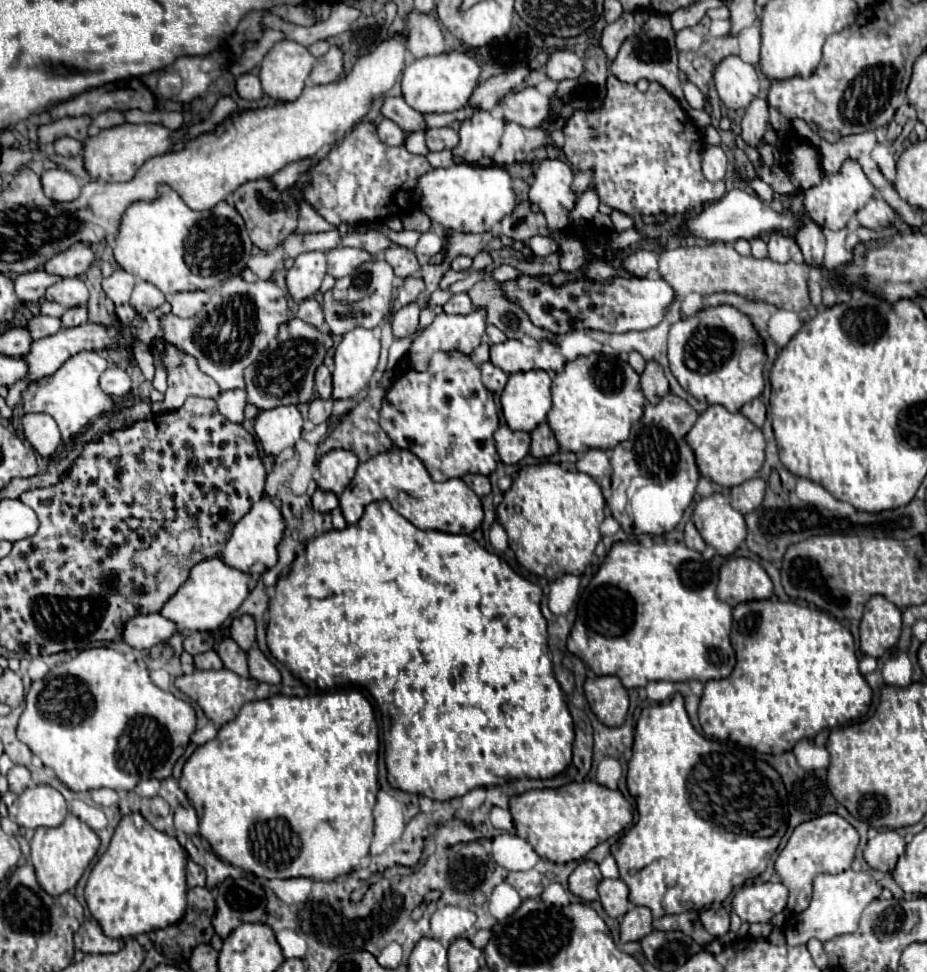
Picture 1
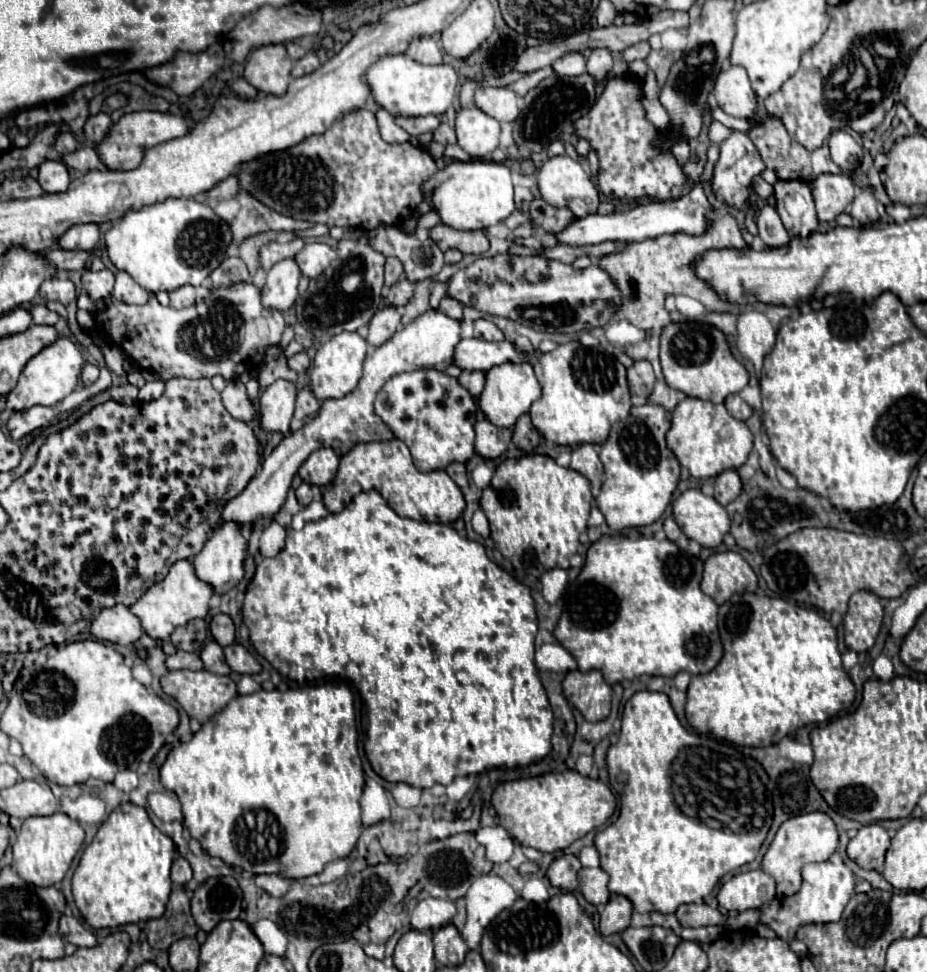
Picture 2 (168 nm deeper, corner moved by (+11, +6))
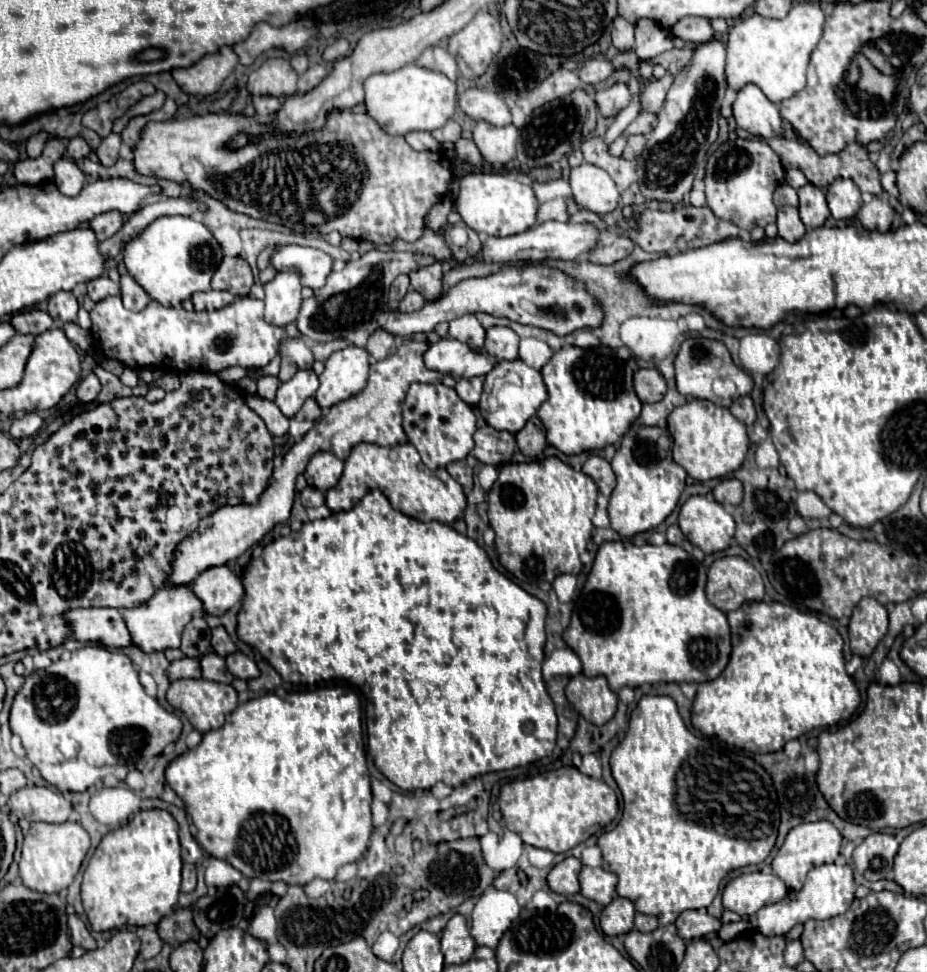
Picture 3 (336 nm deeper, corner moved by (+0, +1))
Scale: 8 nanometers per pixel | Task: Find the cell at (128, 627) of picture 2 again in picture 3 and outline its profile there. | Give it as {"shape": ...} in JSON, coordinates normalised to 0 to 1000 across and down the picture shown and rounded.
{"shape":[[[91,626],[73,632],[78,640],[78,656],[86,660],[106,660],[114,667],[142,665],[142,654],[136,646],[129,628],[121,626]]]}

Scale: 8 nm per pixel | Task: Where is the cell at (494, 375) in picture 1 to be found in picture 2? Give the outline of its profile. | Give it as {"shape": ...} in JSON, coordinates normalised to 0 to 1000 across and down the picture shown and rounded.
{"shape":[[[497,382],[497,386],[493,388],[495,396],[499,400],[504,400],[510,408],[517,408],[517,404],[521,402],[521,394],[523,394],[523,384],[521,382]]]}

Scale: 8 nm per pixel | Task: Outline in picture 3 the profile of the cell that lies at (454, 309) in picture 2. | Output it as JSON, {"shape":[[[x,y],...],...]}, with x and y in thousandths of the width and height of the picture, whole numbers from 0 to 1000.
{"shape":[[[501,323],[485,331],[485,346],[501,354],[507,354],[509,358],[520,360],[522,344],[524,344],[524,340],[518,335],[518,331],[513,329],[511,323]]]}

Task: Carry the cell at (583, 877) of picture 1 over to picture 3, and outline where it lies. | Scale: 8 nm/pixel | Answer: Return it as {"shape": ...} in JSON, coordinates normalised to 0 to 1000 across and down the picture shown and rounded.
{"shape":[[[613,881],[604,889],[595,893],[591,899],[591,912],[600,920],[624,920],[626,909],[624,909],[624,899],[628,895],[628,887],[619,881]]]}

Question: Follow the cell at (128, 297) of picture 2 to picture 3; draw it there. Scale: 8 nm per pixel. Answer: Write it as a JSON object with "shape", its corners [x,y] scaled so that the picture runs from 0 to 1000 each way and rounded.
{"shape":[[[134,282],[129,286],[129,298],[132,298],[132,309],[134,309],[134,317],[151,321],[162,313],[162,305],[157,302],[157,298],[138,282]]]}

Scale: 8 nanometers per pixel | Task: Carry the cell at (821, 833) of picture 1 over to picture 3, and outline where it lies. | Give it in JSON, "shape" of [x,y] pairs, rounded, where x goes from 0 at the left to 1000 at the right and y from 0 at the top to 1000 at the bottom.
{"shape":[[[882,844],[882,846],[872,846],[872,848],[863,848],[859,852],[854,852],[844,868],[844,872],[839,874],[839,879],[833,885],[833,897],[846,905],[846,909],[861,918],[867,909],[867,903],[872,899],[872,895],[876,891],[885,891],[885,889],[898,889],[908,872],[908,858],[904,856],[904,852],[893,846],[893,844]]]}

